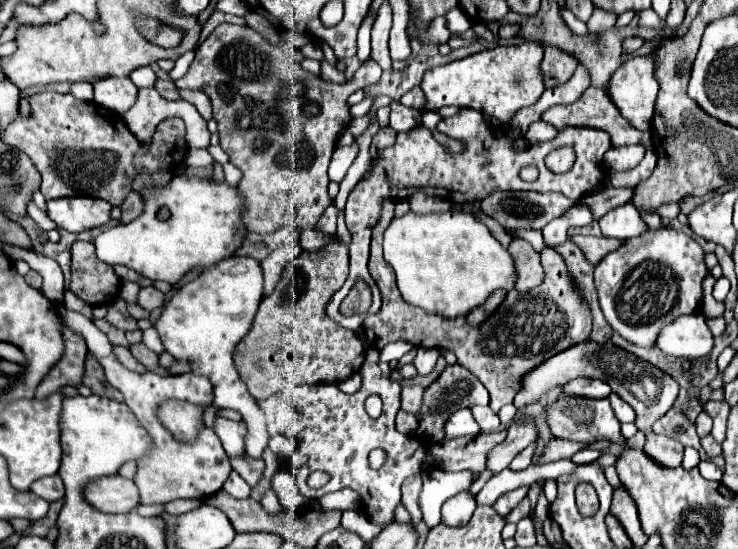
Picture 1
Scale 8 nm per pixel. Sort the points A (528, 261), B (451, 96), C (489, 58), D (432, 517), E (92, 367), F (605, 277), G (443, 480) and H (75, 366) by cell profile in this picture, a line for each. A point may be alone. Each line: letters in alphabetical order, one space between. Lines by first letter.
A
B C
D G
E
F
H

